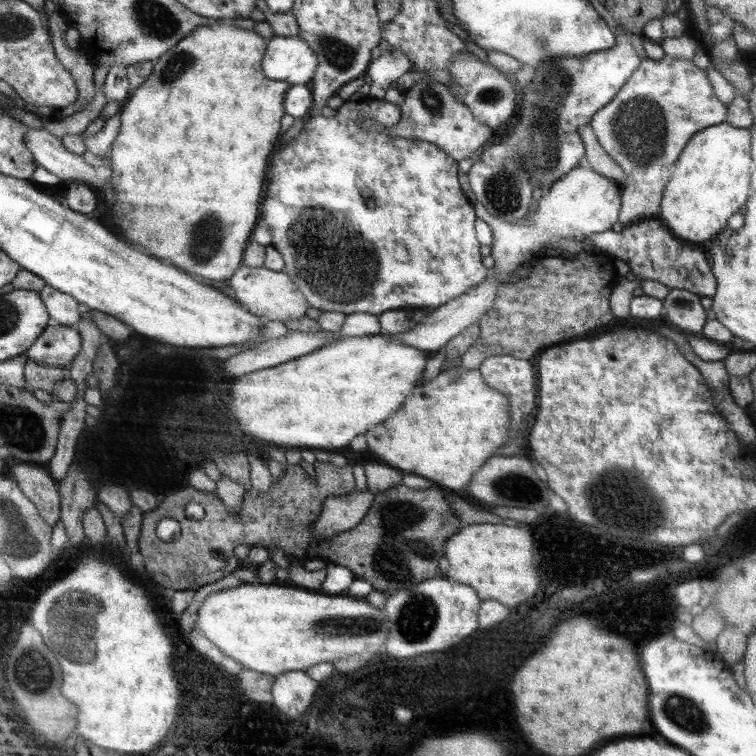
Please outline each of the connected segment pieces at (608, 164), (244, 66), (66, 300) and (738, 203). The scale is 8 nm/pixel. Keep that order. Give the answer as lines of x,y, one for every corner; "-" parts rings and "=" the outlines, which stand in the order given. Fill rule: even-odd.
591,123
579,126
578,130
585,146
584,158
588,160
592,170
606,177
616,178
616,181
622,184
625,183
628,180
627,174
600,146
592,130
=
223,19
218,22
200,27
184,37
173,50
166,52
158,60
154,61
152,75
138,89
132,89
128,98
121,105
119,112
121,117
118,137
111,147
112,170
107,172
110,176
110,190
112,190
112,219
114,224
122,230
122,234
128,240
132,240
138,248
144,246
145,252
156,258
170,260
174,266
180,266
182,270
188,270
188,274
198,274
208,280
228,280
243,263
242,252
246,252
246,244
250,240
250,234
258,222
258,216
262,212
262,190
264,190
264,178
268,168
268,158
278,142
278,136
282,133
280,118
286,115
284,112
284,94
290,88
288,82
278,82
264,75
263,56
266,53
267,39
256,29
246,30
237,27
234,23
228,24
=
46,285
39,293
50,312
50,324
63,324
77,330
83,306
73,296
64,294
50,285
=
723,122
701,130
691,138
674,164
658,218
682,240
702,244
712,240
712,236
726,226
726,220
746,205
751,195
752,168
749,128

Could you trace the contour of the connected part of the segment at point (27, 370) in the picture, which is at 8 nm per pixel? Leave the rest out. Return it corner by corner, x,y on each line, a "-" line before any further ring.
27,359
23,373
31,390
40,388
50,395
55,394
55,388
63,378
69,377
67,368
36,362
34,359

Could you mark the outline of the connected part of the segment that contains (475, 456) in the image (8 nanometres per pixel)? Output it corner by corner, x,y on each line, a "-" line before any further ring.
452,366
451,369
442,371
438,376
432,379
432,381
417,386
412,391
412,396
403,402
399,410
400,414
394,414
392,418
388,418
388,422
382,422
380,426
376,426
376,430
368,430
367,433
364,433
367,440
367,448
370,449
370,452
372,452
379,461
386,462
386,464
390,464
390,466
402,470
404,474
420,474
420,476
432,480
434,484
444,486
445,489
449,489
450,492
455,493
462,493
466,490
467,486
471,484
472,477
490,460
490,456
492,456
500,446
506,444
506,440
508,440
509,437
509,430
511,430
511,404
507,395
502,394
502,392
496,390
495,387
492,387
483,378
483,375
480,374
479,369
470,370
460,366

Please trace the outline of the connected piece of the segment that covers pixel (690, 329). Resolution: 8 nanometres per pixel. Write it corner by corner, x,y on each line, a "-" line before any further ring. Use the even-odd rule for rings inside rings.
669,289
663,300
661,317
668,320
672,326
678,327
684,334
702,336
706,321
706,309
700,303
701,296
682,289

